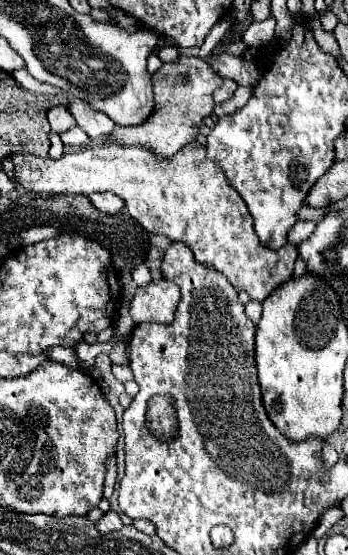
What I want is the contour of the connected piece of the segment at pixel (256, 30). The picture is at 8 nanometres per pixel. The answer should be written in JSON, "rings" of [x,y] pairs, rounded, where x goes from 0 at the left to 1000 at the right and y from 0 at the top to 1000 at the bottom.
{"rings":[[[770,31],[764,38],[747,38],[747,41],[730,38],[713,49],[713,56],[701,56],[695,74],[713,77],[718,85],[759,85],[782,74],[782,67],[793,67],[787,52],[793,52],[793,34],[787,31]]]}

